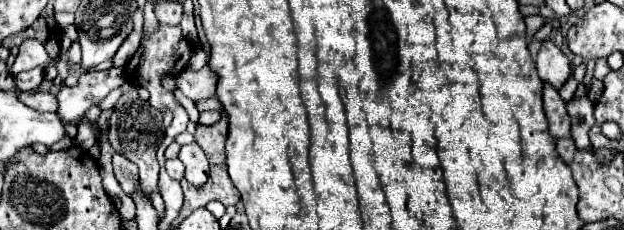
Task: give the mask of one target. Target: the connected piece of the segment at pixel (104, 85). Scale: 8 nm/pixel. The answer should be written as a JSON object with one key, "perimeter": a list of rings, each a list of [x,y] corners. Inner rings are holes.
{"perimeter":[[[106,69],[106,71],[88,71],[80,77],[76,87],[62,85],[56,93],[58,111],[56,115],[64,123],[78,123],[84,113],[98,101],[102,101],[112,89],[128,81],[126,69]]]}

